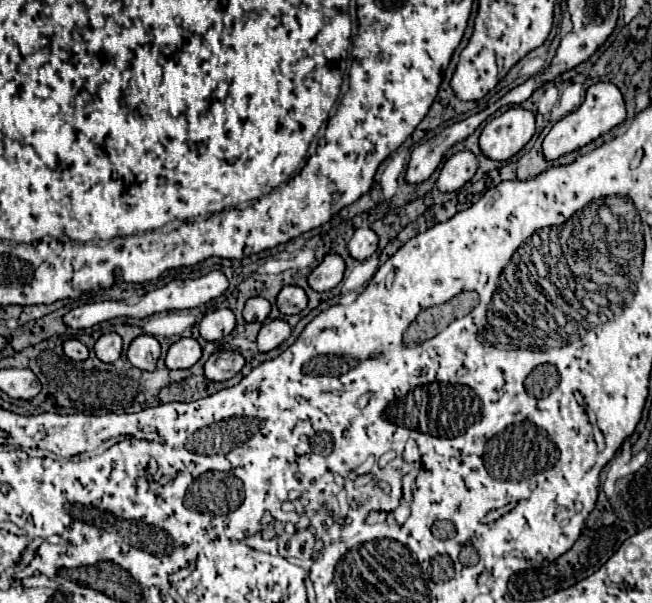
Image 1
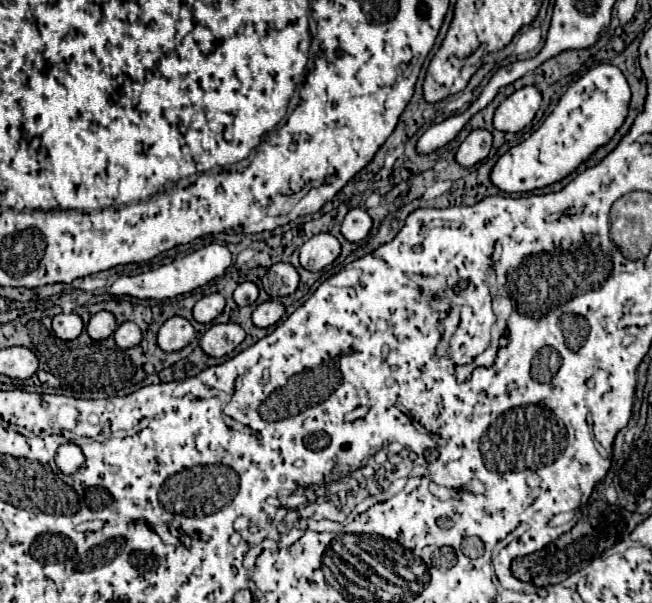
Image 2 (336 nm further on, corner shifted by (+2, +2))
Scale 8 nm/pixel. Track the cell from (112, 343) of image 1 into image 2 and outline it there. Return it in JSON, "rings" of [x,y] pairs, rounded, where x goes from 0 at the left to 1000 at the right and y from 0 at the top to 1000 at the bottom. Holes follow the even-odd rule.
{"rings":[[[166,516],[147,519],[147,522],[138,529],[135,542],[132,542],[135,556],[138,556],[144,566],[166,562],[166,559],[175,552],[175,546],[178,546],[178,532],[175,532],[175,522],[166,519]]]}

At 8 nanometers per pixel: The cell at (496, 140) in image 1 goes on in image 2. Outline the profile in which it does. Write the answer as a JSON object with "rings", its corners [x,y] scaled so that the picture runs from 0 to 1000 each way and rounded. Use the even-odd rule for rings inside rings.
{"rings":[[[801,144],[776,161],[758,187],[758,211],[770,221],[801,217],[822,191],[831,158],[822,144]]]}

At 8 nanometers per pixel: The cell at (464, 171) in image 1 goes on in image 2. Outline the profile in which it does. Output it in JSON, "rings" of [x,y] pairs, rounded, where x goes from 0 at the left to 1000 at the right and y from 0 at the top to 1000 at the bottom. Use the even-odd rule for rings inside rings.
{"rings":[[[730,214],[702,244],[699,270],[706,277],[715,277],[715,280],[727,277],[733,267],[748,260],[752,244],[755,244],[755,224],[748,217],[742,217],[742,214]]]}

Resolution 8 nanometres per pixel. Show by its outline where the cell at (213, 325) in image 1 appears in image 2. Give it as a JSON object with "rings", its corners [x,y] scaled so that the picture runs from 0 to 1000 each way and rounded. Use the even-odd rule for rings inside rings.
{"rings":[[[325,486],[310,493],[298,506],[298,529],[304,536],[325,536],[344,516],[344,493],[337,486]]]}

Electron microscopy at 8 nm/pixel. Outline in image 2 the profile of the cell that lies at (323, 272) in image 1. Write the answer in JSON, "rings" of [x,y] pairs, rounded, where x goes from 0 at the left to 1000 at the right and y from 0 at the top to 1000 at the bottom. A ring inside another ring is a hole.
{"rings":[[[491,386],[472,396],[460,413],[460,439],[472,449],[491,449],[521,423],[521,403],[506,386]]]}

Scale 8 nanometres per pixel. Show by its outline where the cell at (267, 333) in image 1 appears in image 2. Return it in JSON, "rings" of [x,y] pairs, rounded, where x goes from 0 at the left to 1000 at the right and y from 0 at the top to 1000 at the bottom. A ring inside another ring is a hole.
{"rings":[[[408,499],[390,512],[387,532],[393,542],[411,546],[411,542],[423,539],[433,529],[433,522],[436,522],[436,509],[426,499]]]}

